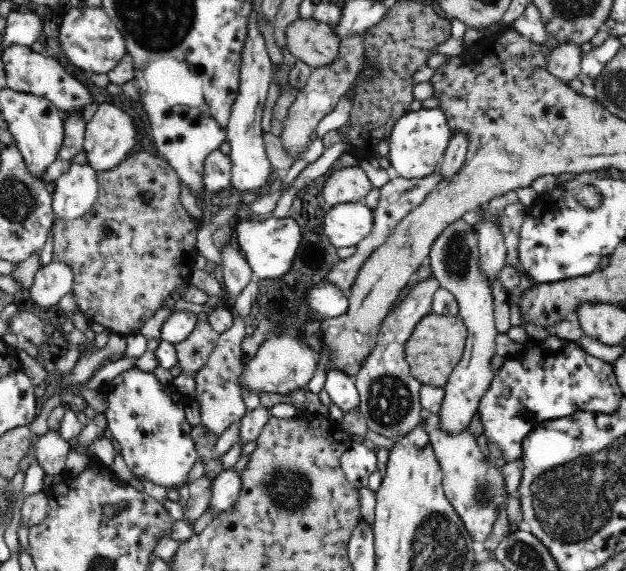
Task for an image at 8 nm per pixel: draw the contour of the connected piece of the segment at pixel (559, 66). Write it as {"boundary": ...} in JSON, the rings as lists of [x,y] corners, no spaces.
{"boundary":[[[562,43],[548,54],[546,69],[564,85],[581,77],[581,49],[573,43]]]}

